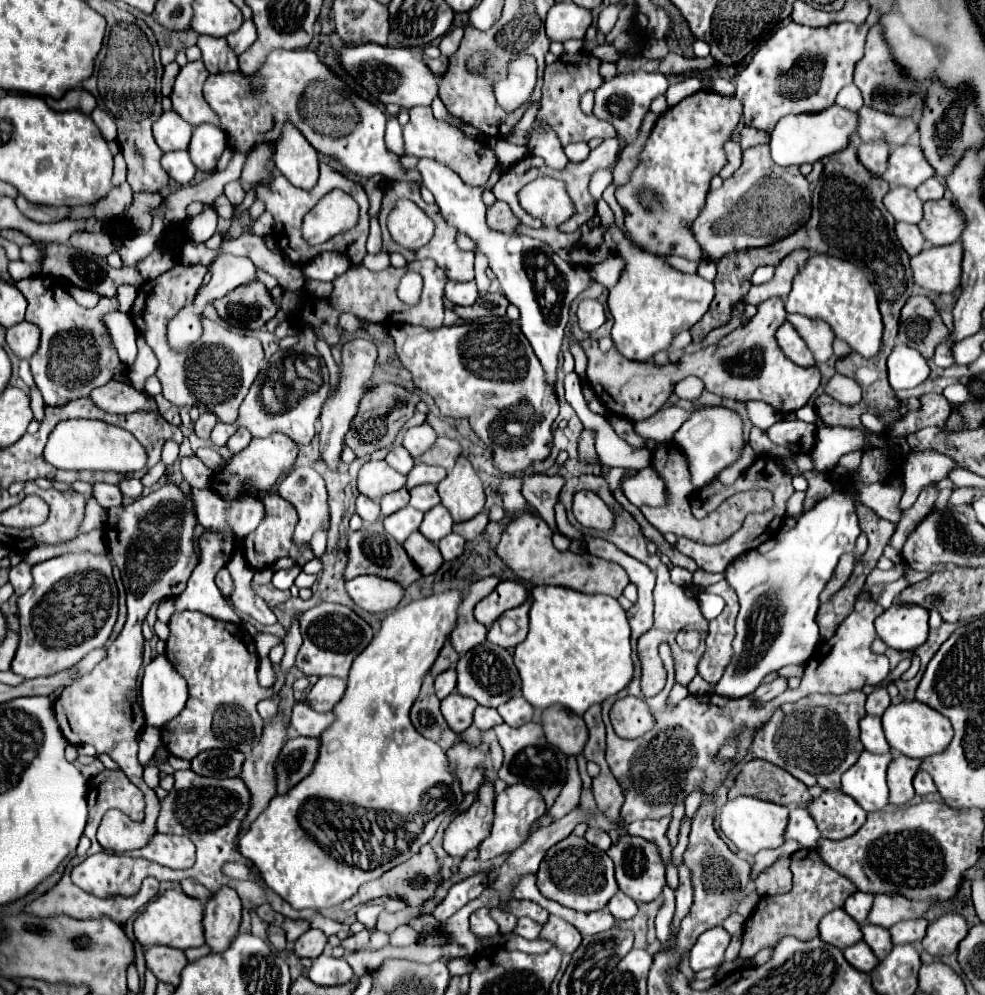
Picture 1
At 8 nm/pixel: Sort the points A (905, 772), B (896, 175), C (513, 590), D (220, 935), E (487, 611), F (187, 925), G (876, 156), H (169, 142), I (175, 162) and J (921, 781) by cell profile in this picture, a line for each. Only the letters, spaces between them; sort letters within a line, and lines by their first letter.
A
B
C E
D
F
G
H
I
J

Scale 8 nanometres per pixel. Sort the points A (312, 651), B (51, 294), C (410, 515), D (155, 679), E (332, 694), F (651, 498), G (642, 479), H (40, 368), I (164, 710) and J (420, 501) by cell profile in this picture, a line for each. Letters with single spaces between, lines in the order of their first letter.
A
B H
C
D I
E
F G
J

